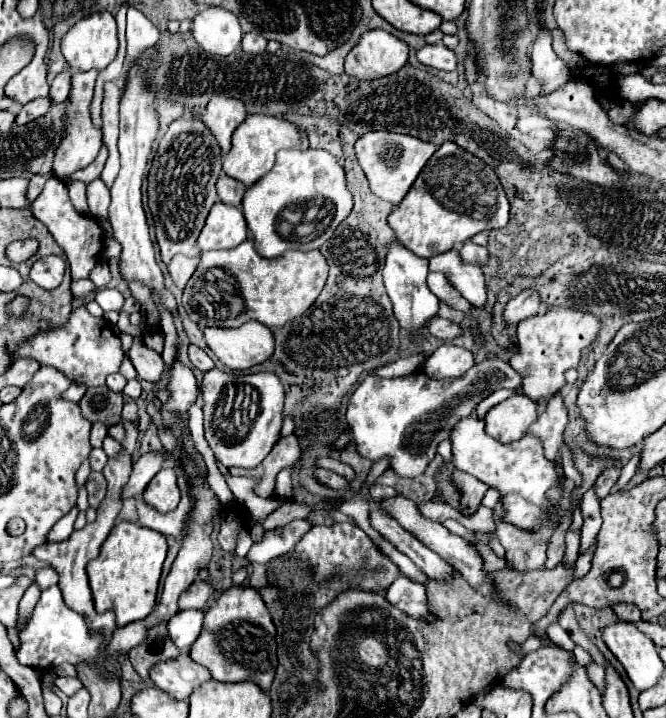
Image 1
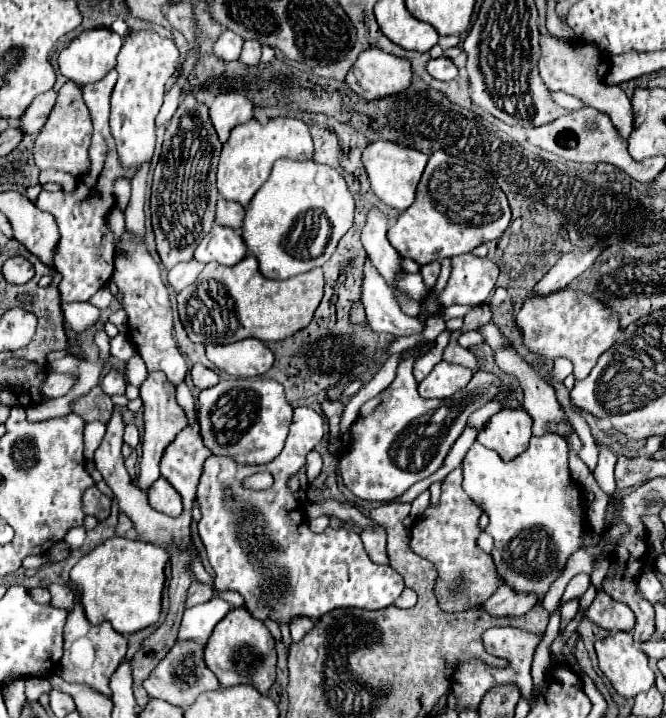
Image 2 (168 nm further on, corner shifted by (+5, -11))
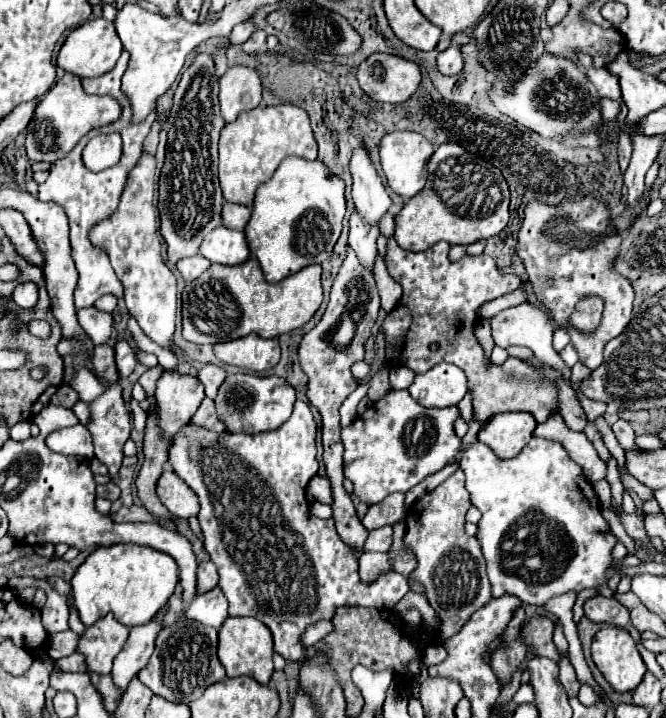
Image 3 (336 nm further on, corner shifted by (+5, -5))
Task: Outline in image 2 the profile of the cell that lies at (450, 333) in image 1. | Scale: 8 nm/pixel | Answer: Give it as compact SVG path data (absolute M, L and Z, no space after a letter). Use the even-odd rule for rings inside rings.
M370 259L364 261L364 277L362 277L362 303L366 309L368 323L376 333L392 333L394 337L416 335L422 333L420 319L406 317L392 293L386 285L384 277L374 269Z

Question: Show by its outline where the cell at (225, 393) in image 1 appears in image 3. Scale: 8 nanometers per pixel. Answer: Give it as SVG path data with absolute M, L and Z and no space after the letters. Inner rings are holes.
M236 373L226 377L222 389L218 389L214 405L218 409L218 419L226 425L228 433L262 433L284 425L290 419L294 401L294 387L282 377L252 377L250 373Z

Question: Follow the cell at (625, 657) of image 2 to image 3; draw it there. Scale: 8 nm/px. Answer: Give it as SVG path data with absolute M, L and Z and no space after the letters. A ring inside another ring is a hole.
M602 627L594 635L592 659L616 691L634 691L648 671L634 639L622 627Z

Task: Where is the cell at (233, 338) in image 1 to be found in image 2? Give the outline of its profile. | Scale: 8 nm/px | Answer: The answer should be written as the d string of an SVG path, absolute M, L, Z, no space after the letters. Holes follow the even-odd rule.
M244 339L232 345L206 345L208 359L232 377L264 375L272 363L272 351L258 339Z

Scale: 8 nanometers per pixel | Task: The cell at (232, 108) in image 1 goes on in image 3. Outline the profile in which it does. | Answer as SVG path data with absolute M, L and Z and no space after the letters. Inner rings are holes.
M230 67L220 77L220 113L226 123L236 121L242 111L254 109L262 99L260 77L250 67Z

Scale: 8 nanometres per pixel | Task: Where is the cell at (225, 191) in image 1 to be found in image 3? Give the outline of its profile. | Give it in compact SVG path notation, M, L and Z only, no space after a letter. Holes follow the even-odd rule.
M224 203L222 207L222 219L224 225L236 231L242 231L250 219L250 207L246 205L234 205L234 203Z

